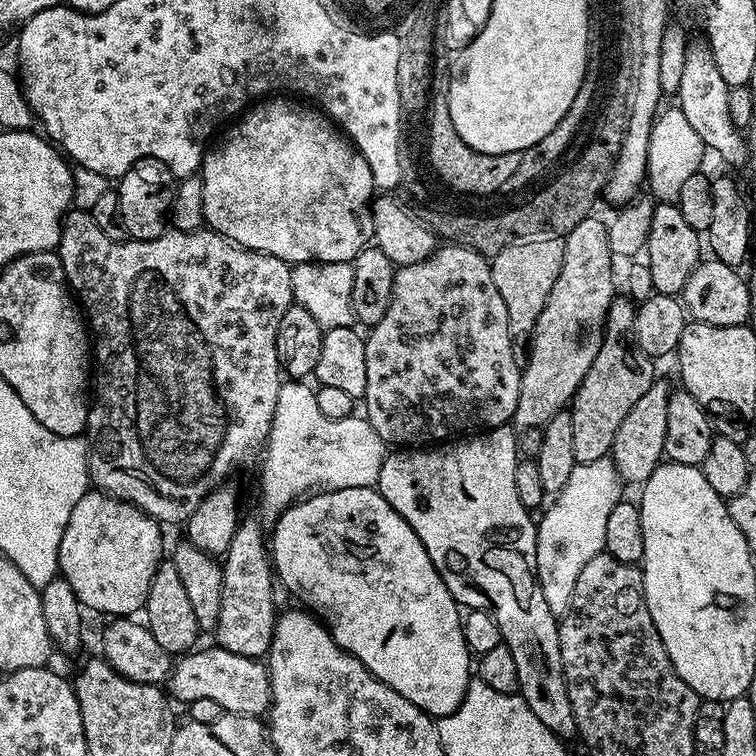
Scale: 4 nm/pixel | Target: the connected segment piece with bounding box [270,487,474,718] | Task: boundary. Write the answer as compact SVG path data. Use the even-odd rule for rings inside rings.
M375 487L320 490L289 504L279 516L275 517L274 524L276 529L270 532L270 559L274 565L275 575L279 583L281 580L301 600L299 603L305 609L311 610L323 621L332 636L332 641L342 646L342 650L346 650L354 658L358 658L358 662L362 662L362 666L366 666L370 674L386 682L386 686L398 690L402 698L414 702L414 706L418 706L429 716L439 718L458 710L467 692L468 683L474 676L474 656L466 646L461 605L457 604L450 590L446 590L446 582L442 582L434 562L430 562L430 554L426 554L426 546L422 546L418 534L414 534L411 526L388 505L386 498L382 498Z

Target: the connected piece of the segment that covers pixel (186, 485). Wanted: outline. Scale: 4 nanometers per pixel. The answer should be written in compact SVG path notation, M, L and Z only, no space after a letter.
M70 210L64 216L60 231L58 257L64 267L64 277L75 299L86 313L86 324L94 341L94 399L88 409L88 478L99 491L125 500L161 525L167 526L176 516L187 518L206 497L225 483L224 480L239 464L261 455L272 429L274 406L278 406L278 390L282 369L278 362L276 339L282 314L294 303L292 298L292 268L287 260L279 260L265 252L255 252L235 244L221 232L201 230L178 232L169 230L153 240L133 240L108 236L94 222L91 211Z

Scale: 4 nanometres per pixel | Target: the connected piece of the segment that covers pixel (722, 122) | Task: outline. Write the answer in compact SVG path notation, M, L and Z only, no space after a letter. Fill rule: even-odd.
M692 38L688 42L681 86L674 95L678 107L682 110L682 114L686 114L690 126L694 126L698 138L702 138L709 153L717 152L728 164L747 165L748 143L744 141L744 132L736 125L730 114L730 85L726 82L726 78L722 78L722 70L718 70L714 62L707 39L699 39Z

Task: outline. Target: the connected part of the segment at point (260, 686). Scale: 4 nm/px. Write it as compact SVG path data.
M211 647L189 650L173 663L166 681L167 695L173 701L181 700L184 706L193 704L198 698L214 698L224 713L263 717L272 702L267 667L257 657L230 654L225 648Z

